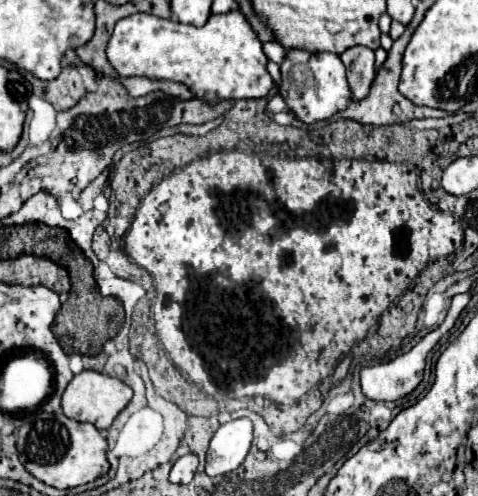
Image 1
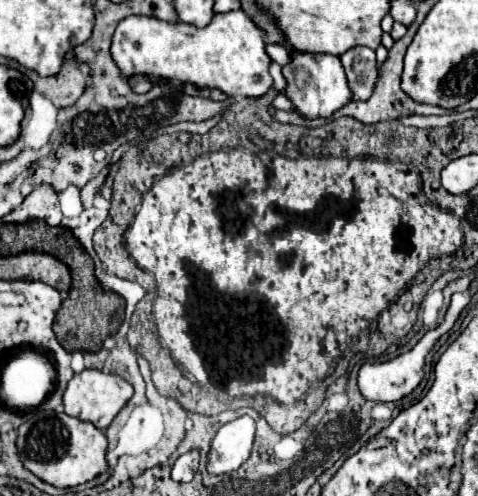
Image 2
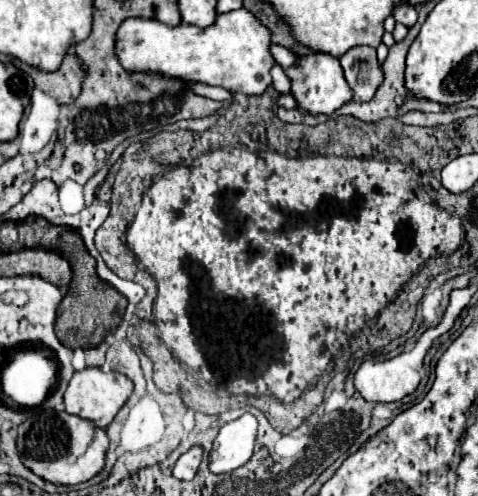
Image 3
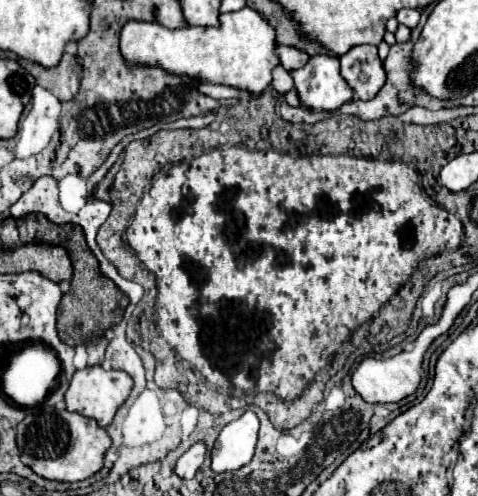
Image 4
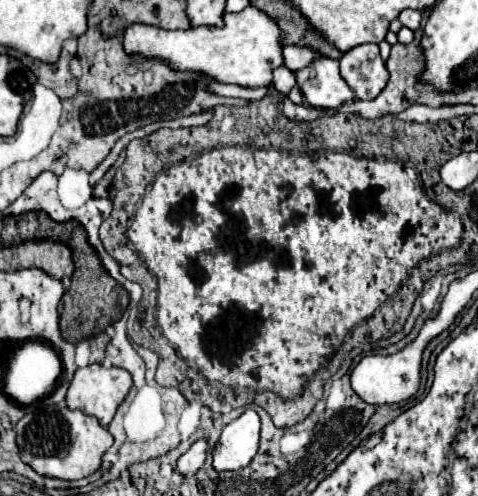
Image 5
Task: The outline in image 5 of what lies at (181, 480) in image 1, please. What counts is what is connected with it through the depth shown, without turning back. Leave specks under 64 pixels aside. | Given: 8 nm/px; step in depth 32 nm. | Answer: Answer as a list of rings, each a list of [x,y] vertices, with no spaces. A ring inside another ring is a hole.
[[[206,440],[194,442],[194,444],[190,446],[190,450],[178,458],[176,472],[180,472],[180,474],[186,476],[186,478],[188,478],[188,476],[194,476],[194,474],[202,468],[202,464],[204,464],[204,460],[206,460],[206,450],[208,450]]]

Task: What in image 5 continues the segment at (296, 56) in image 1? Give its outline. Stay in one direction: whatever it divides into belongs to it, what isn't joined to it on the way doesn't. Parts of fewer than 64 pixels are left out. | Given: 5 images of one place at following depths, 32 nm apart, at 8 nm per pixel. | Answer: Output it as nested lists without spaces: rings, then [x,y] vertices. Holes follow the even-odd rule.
[[[320,56],[312,64],[294,72],[296,86],[302,90],[304,102],[312,108],[336,110],[344,102],[354,100],[354,92],[338,70],[338,60]]]

